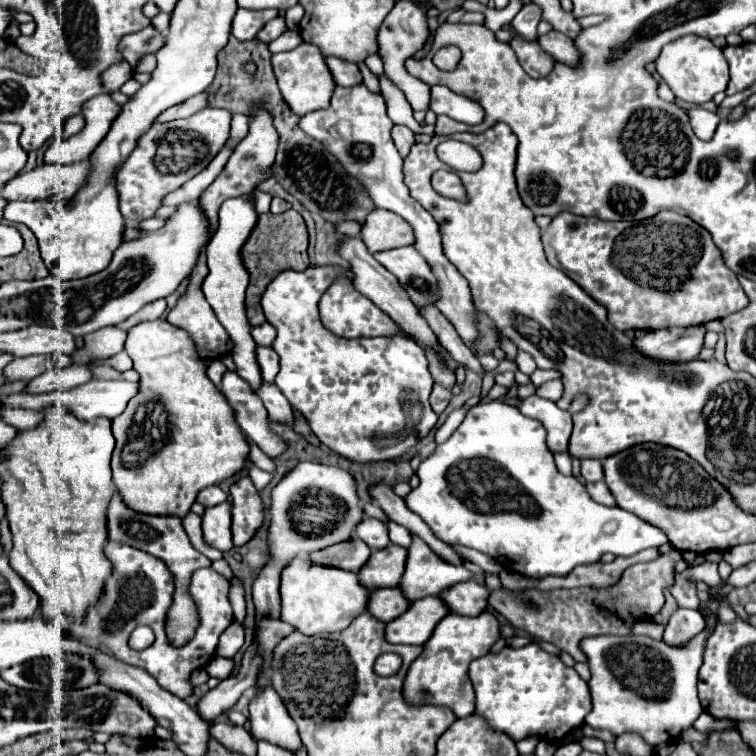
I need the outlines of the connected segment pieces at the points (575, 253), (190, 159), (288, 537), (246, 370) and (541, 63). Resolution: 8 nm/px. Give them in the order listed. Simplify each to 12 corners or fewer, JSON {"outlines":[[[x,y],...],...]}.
{"outlines":[[[560,212],[546,258],[618,330],[748,304],[712,236]],[[204,108],[154,122],[116,170],[126,220],[214,160],[232,114]],[[300,462],[272,490],[256,620],[280,620],[280,570],[362,520],[346,470]],[[250,194],[220,206],[204,296],[234,342],[238,374],[262,384],[244,316],[240,244],[256,224]],[[510,40],[522,68],[532,78],[552,72],[556,60],[538,40]]]}

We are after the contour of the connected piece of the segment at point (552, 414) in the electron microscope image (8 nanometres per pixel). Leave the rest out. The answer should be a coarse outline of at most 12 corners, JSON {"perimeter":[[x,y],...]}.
{"perimeter":[[540,396],[522,400],[520,412],[544,424],[552,452],[566,452],[572,412]]}

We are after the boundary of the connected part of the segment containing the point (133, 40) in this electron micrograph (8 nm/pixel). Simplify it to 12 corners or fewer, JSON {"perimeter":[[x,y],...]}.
{"perimeter":[[154,26],[124,36],[120,52],[136,72],[146,54],[164,46]]}

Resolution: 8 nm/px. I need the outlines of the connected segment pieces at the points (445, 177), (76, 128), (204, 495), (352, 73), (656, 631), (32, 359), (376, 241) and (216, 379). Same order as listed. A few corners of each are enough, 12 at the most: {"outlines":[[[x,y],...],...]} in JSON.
{"outlines":[[[438,170],[432,188],[454,200],[468,200],[452,170]],[[82,114],[70,116],[66,120],[64,136],[78,134],[84,128]],[[208,486],[196,498],[202,506],[216,506],[226,500],[218,486]],[[326,58],[338,86],[362,84],[356,64]],[[648,620],[636,624],[634,634],[660,640],[664,626]],[[28,356],[4,368],[8,382],[32,380],[50,368],[72,366],[72,358]],[[394,212],[368,214],[360,238],[370,254],[414,244]],[[220,359],[213,360],[207,376],[215,386],[221,384],[227,370]]]}

